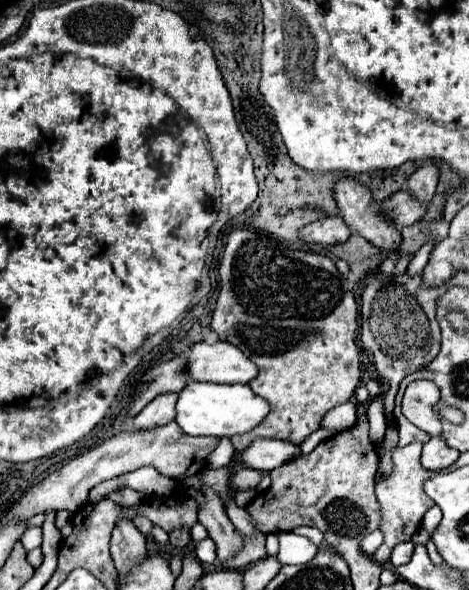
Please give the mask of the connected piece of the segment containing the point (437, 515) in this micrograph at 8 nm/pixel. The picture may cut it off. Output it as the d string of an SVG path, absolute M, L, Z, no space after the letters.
M434 505L434 507L424 515L424 519L422 519L422 527L428 531L428 535L432 535L434 527L438 527L440 519L442 519L442 511Z

